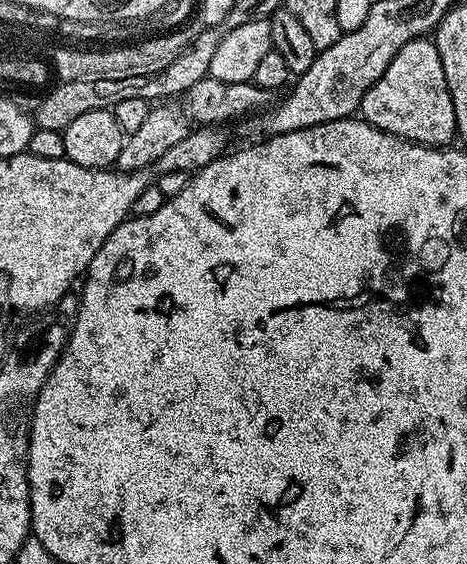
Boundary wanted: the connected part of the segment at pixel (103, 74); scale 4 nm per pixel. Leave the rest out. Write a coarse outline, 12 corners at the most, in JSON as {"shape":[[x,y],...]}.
{"shape":[[204,25],[115,44],[59,50],[59,82],[133,80],[160,74]]}

